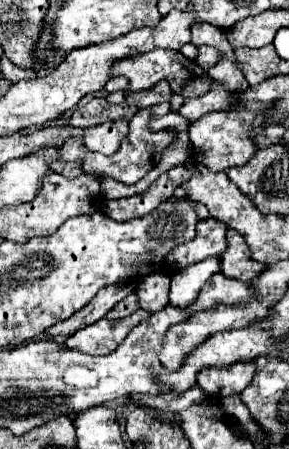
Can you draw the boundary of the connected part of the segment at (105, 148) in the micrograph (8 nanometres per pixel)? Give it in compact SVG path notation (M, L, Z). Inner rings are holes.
M112 121L112 123L102 123L90 129L78 129L78 137L82 137L84 145L90 151L98 151L104 155L112 155L122 139L128 133L128 121Z

